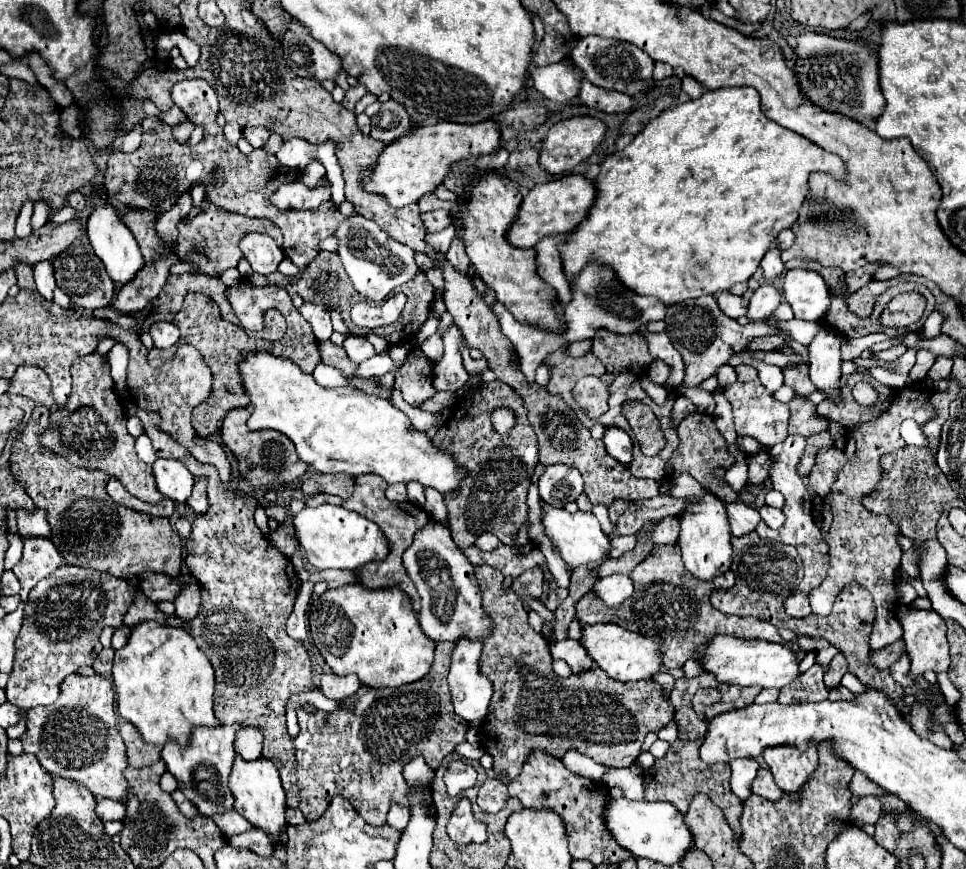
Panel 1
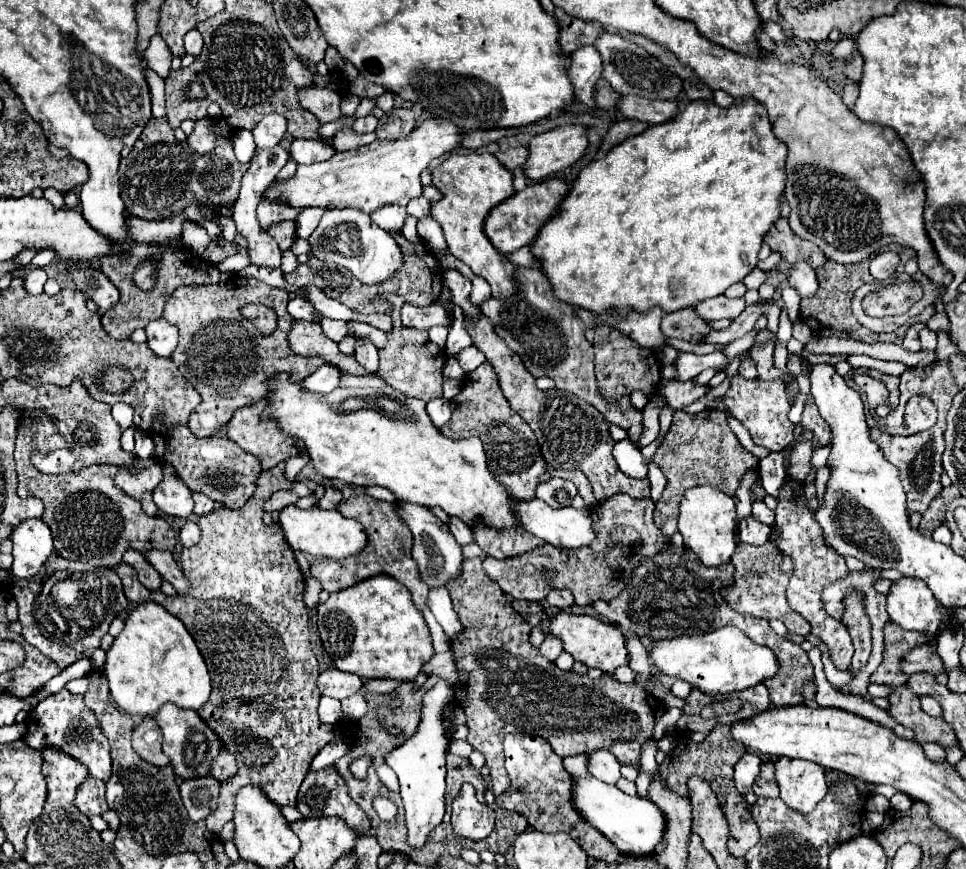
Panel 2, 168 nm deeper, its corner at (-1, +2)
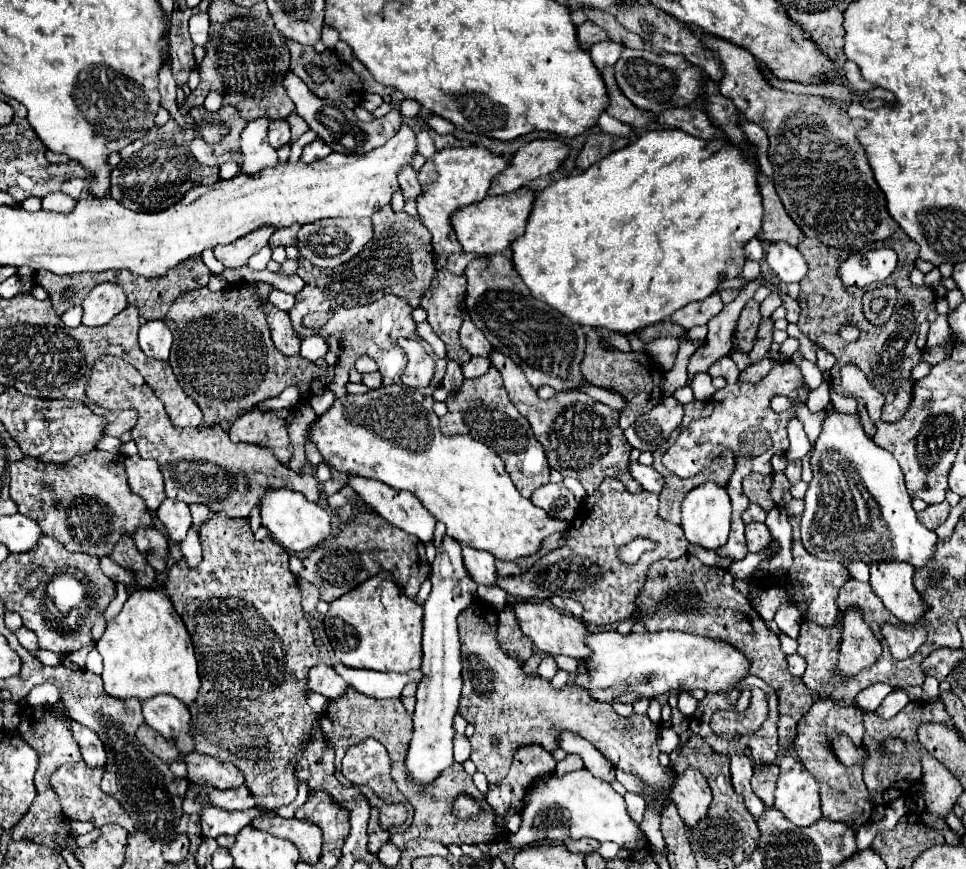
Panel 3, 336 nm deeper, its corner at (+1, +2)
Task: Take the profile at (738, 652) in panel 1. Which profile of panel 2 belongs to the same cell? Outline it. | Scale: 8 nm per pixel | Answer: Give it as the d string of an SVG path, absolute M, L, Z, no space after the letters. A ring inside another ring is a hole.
M723 626L703 636L679 636L651 642L651 658L657 670L671 678L681 678L693 688L709 696L725 696L747 690L765 678L771 678L779 670L775 654L767 646L753 644L741 630Z

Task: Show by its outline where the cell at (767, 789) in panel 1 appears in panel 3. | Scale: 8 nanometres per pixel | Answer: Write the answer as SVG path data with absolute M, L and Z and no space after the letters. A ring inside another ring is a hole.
M755 764L755 770L753 770L753 778L751 778L751 788L753 792L763 800L763 804L769 808L773 806L773 790L775 790L775 784L777 784L777 776L779 776L779 768L777 764Z

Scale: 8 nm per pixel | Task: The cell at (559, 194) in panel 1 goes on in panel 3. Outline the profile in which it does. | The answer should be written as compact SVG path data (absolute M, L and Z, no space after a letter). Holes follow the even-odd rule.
M521 188L501 196L487 196L483 202L459 208L451 218L457 240L461 242L465 252L477 252L489 256L493 252L507 252L511 242L523 236L533 202L535 202L535 192L529 188Z

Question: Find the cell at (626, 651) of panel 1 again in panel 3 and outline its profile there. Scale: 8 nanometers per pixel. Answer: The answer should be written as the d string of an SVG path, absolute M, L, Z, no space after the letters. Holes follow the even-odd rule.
M517 604L515 616L519 620L523 634L529 636L531 642L535 644L535 648L539 648L541 652L547 652L553 656L563 654L563 656L571 656L575 660L585 660L589 656L585 636L589 636L591 632L581 618L569 616L569 614L565 614L553 606L547 606L547 604Z

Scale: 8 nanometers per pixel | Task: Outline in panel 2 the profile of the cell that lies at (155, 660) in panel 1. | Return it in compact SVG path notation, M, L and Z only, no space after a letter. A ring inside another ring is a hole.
M143 602L129 610L125 628L107 650L103 672L115 704L127 714L153 716L167 702L199 710L211 694L207 664L195 640L183 622L157 602Z

